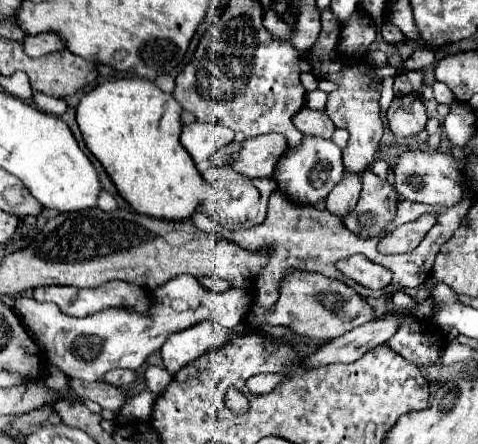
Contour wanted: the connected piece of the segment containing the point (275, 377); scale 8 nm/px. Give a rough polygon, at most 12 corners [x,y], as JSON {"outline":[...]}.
{"outline":[[279,373],[255,375],[247,379],[253,395],[267,395],[287,377]]}

